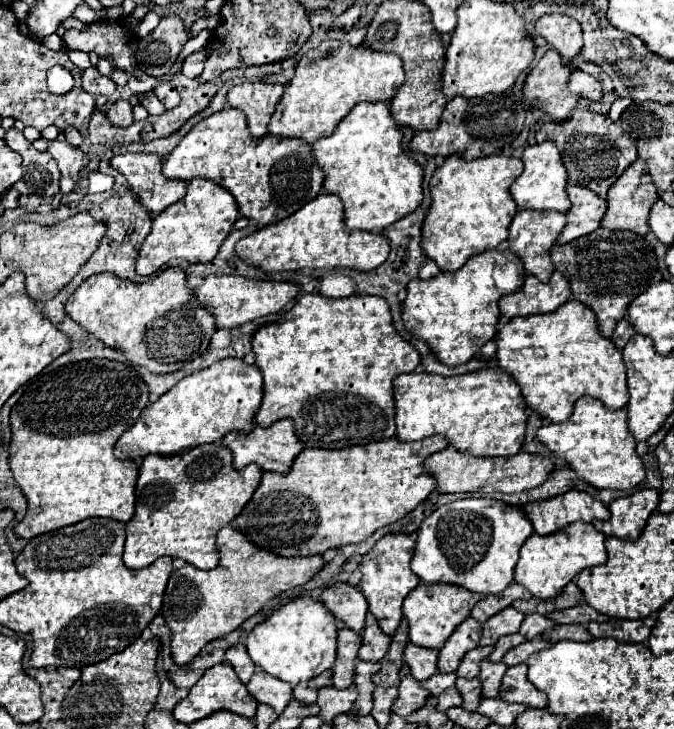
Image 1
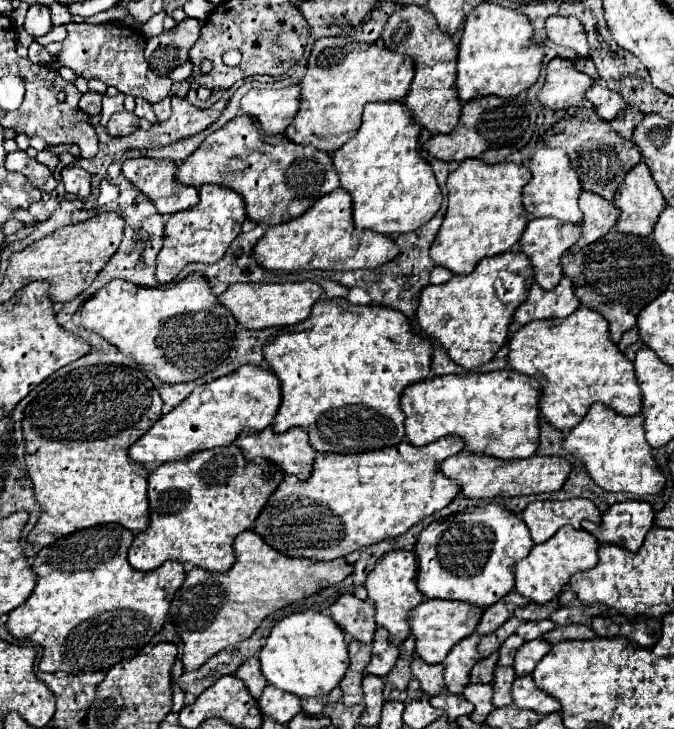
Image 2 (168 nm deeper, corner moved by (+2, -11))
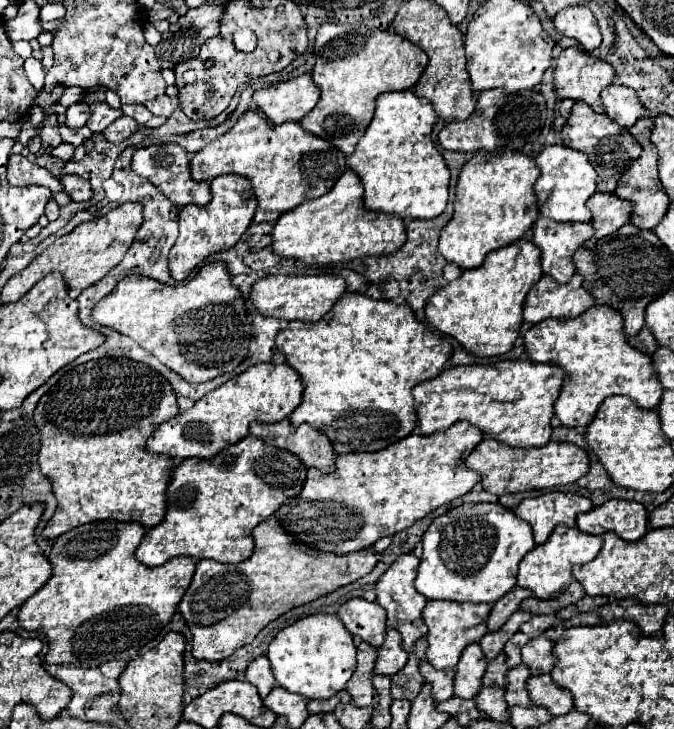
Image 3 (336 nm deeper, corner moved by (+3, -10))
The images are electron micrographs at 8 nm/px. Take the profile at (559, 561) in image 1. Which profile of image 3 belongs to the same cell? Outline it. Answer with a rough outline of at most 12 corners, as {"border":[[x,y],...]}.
{"border":[[558,525],[520,561],[518,587],[552,599],[604,539]]}

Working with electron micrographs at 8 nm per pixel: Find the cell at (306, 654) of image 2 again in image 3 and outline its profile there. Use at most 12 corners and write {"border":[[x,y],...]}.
{"border":[[310,615],[268,647],[280,687],[342,691],[356,645],[336,615]]}

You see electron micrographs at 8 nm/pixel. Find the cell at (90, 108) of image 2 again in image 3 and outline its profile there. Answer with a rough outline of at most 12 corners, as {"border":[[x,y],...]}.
{"border":[[74,103],[66,111],[66,125],[80,129],[90,117],[86,103]]}

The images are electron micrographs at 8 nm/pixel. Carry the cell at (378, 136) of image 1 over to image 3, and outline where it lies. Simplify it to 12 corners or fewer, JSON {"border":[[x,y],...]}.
{"border":[[382,93],[348,167],[370,211],[436,219],[450,171],[438,115]]}

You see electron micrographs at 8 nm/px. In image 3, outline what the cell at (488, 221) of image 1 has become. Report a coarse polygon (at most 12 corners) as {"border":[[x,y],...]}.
{"border":[[478,151],[438,251],[476,269],[538,219],[540,171]]}

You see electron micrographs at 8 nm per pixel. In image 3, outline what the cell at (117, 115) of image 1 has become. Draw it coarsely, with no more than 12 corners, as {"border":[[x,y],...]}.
{"border":[[126,115],[110,123],[102,135],[122,143],[136,133],[138,123]]}

